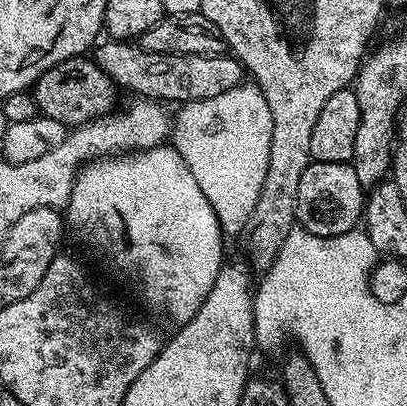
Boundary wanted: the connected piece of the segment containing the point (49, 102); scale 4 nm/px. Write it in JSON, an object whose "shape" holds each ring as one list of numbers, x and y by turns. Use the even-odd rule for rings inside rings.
{"shape":[[89,56,68,58,55,68,43,72,31,87,36,113,38,115,59,120,66,128,76,128,92,118,101,118,114,109,119,95,119,87,99,68]]}

